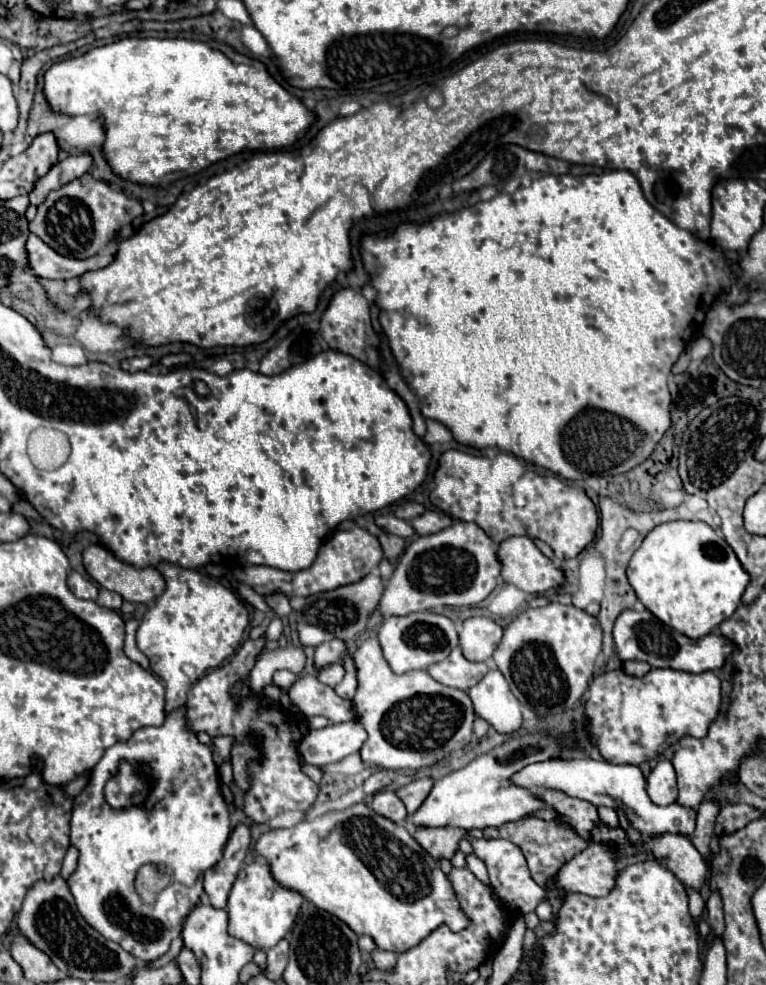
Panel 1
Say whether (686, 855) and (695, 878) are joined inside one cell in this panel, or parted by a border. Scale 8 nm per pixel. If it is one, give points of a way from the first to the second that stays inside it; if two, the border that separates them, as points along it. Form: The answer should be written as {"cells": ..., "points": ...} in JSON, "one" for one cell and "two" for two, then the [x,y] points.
{"cells":"one","points":[[690,867]]}

